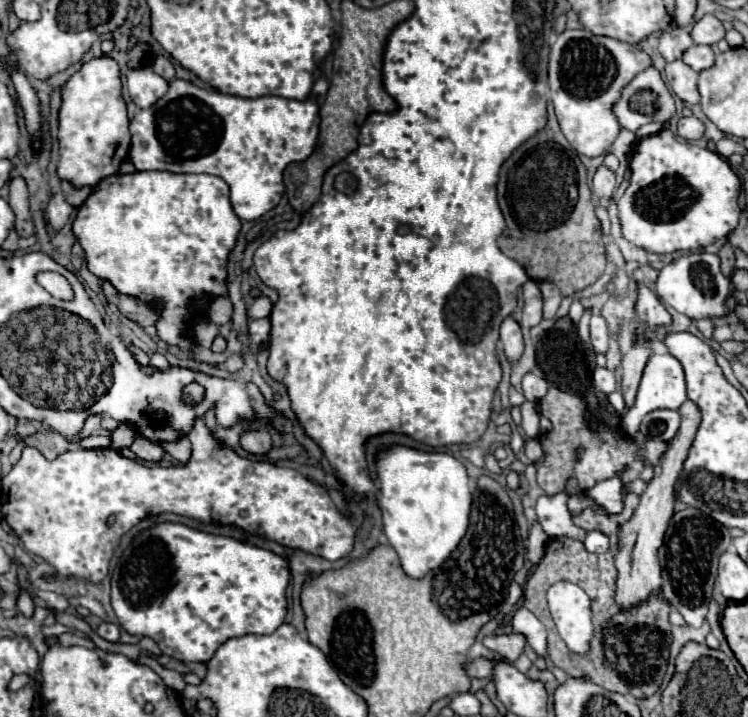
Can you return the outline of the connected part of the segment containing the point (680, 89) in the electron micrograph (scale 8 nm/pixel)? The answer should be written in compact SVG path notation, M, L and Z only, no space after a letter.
M674 61L666 65L666 79L672 87L672 91L686 103L686 105L696 105L700 103L700 93L698 93L698 73L690 69L684 61Z

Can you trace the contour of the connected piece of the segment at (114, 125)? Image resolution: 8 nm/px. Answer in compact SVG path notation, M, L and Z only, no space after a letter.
M98 57L82 65L62 87L60 109L60 163L58 177L68 179L76 187L98 185L104 177L118 173L120 163L130 151L130 131L126 105L120 93L120 69L110 57Z

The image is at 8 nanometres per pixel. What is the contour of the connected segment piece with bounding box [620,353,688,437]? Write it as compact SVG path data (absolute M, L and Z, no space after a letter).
M662 353L662 355L652 355L644 367L644 375L636 393L636 401L634 405L622 415L620 419L620 427L624 429L624 433L628 433L630 437L638 431L640 421L646 413L654 411L654 409L678 409L684 401L686 401L686 381L684 381L684 369L680 365L680 361L676 357L672 357L670 353Z

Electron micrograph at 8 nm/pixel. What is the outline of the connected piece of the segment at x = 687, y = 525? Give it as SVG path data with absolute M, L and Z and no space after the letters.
M688 507L674 513L670 519L664 545L658 549L658 561L662 567L662 595L692 627L700 627L704 623L718 575L718 557L730 547L730 543L732 537L728 527L720 525L700 509Z

